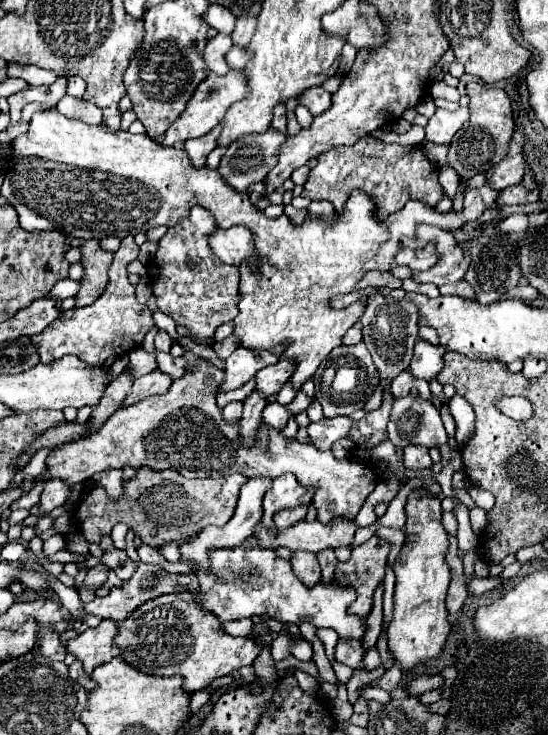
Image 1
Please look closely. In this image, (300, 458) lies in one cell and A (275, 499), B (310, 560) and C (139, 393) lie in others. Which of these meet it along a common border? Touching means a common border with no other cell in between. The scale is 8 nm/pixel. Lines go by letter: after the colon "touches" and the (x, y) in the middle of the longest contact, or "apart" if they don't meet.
A: touches (298, 482)
B: apart
C: touches (148, 396)

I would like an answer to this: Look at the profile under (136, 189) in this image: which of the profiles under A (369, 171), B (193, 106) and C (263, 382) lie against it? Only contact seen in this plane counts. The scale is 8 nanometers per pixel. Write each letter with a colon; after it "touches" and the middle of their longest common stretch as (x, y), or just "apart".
A: touches (373, 205)
B: touches (170, 146)
C: touches (293, 365)

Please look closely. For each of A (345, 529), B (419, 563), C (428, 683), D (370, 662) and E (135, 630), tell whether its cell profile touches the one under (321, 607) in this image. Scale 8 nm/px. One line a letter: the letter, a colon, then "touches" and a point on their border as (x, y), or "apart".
A: touches (261, 546)
B: apart
C: apart
D: touches (363, 659)
E: touches (210, 612)

